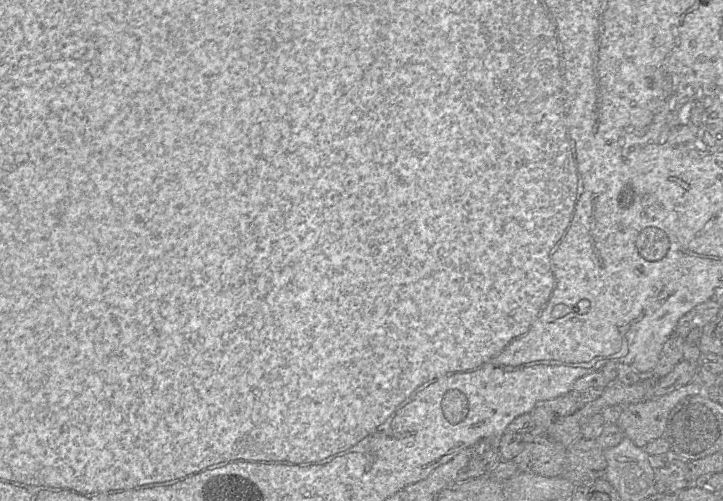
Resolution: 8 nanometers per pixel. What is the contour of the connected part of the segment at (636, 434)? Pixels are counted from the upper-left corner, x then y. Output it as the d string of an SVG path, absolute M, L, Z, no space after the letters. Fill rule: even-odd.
M690 382L661 397L624 405L617 425L625 437L644 448L651 441L664 436L669 415L682 399L704 392L703 388Z

